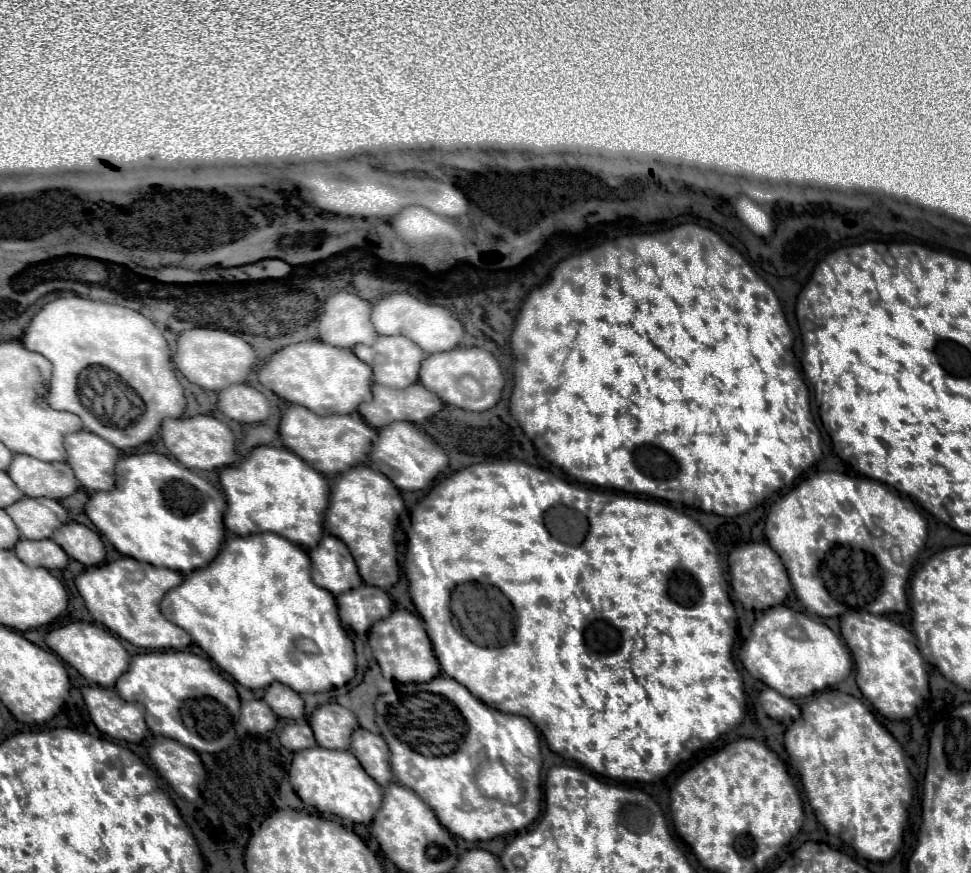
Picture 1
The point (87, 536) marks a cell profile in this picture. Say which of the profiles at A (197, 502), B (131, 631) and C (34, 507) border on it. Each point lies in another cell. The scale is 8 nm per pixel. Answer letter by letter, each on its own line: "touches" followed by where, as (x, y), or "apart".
A: touches (99, 533)
B: touches (95, 565)
C: touches (59, 527)

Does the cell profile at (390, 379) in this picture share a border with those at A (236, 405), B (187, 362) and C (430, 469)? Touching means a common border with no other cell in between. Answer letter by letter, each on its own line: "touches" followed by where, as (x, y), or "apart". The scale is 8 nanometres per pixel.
A: apart
B: apart
C: apart

